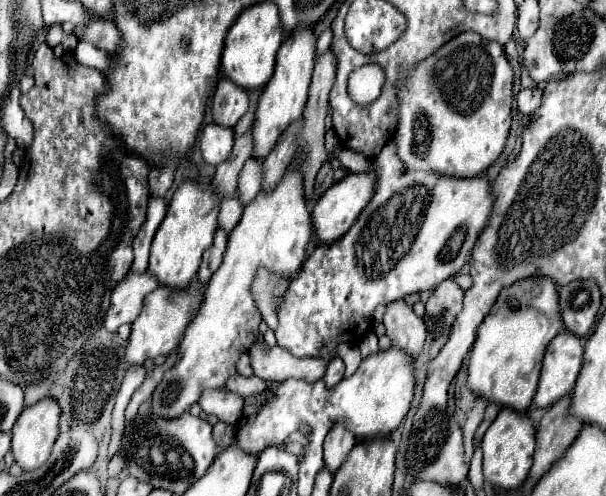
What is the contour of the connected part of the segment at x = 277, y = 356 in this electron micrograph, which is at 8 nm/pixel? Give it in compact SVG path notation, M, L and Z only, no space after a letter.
M263 338L249 348L251 366L255 376L263 380L277 380L285 382L289 378L301 378L307 382L317 382L325 376L327 364L321 358L297 358L289 350L273 346L265 348Z

